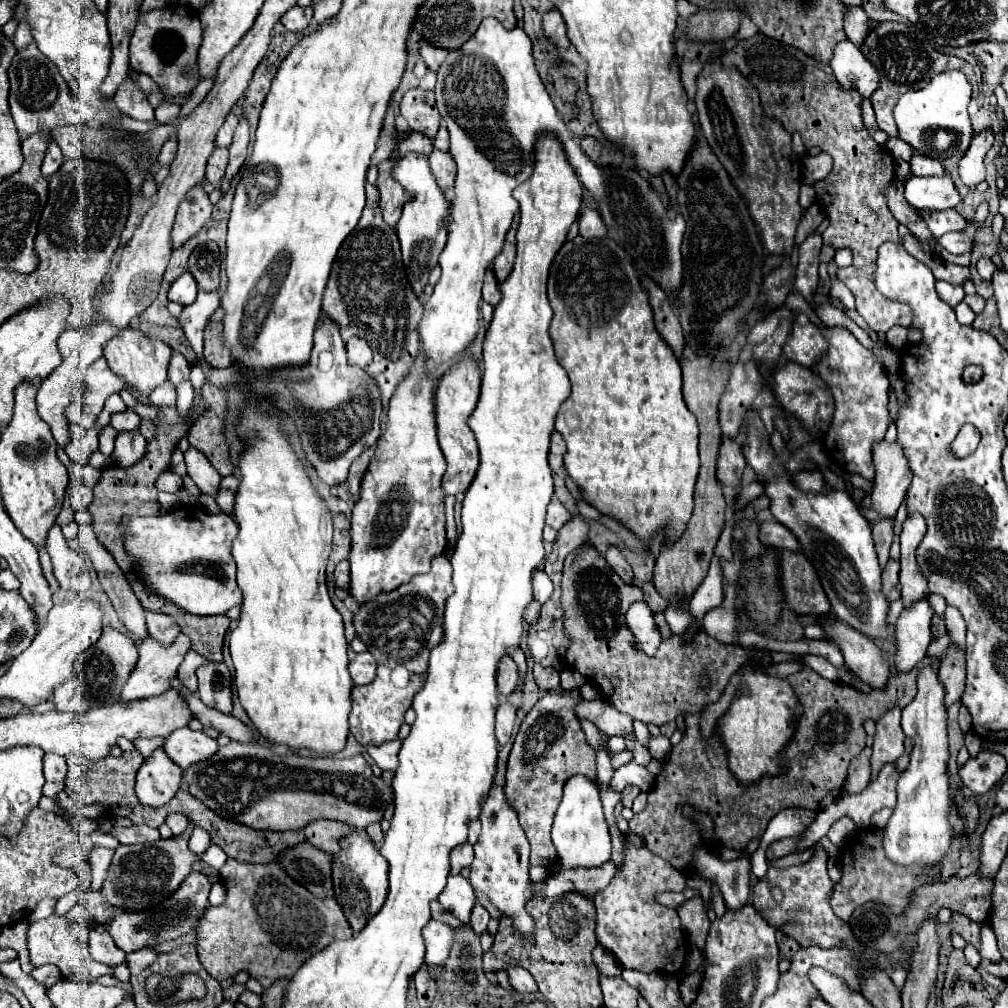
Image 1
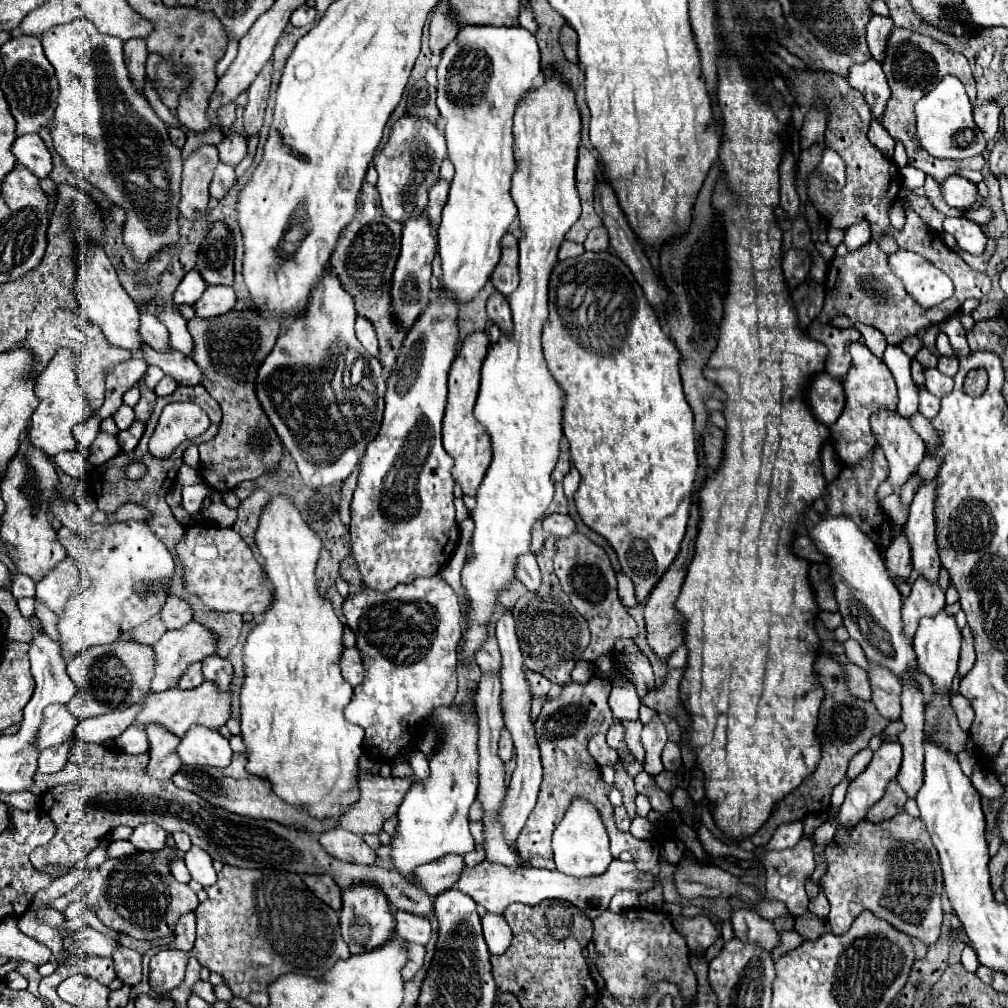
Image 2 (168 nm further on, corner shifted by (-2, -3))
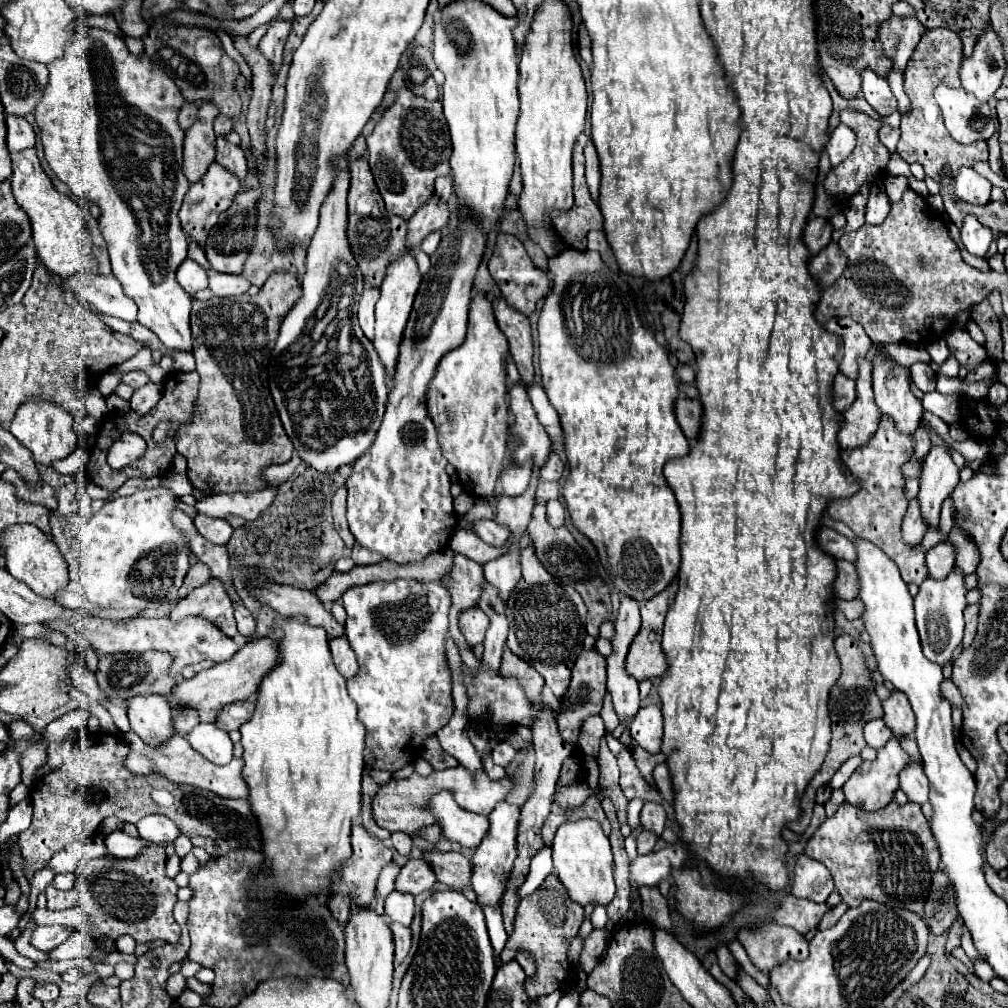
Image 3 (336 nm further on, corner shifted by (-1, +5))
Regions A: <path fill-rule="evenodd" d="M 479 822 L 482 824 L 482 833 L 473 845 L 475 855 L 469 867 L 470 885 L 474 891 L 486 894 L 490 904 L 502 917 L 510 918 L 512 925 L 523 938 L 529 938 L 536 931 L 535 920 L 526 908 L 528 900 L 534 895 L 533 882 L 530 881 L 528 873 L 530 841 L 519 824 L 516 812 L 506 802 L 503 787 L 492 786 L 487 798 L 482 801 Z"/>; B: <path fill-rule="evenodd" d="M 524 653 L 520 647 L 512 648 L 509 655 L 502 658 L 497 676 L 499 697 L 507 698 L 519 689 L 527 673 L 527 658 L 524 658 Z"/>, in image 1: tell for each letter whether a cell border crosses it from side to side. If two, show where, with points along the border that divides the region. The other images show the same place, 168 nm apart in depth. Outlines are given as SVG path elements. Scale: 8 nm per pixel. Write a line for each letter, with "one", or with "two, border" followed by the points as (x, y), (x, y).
A: one
B: two, border (509, 654), (517, 666), (521, 681)

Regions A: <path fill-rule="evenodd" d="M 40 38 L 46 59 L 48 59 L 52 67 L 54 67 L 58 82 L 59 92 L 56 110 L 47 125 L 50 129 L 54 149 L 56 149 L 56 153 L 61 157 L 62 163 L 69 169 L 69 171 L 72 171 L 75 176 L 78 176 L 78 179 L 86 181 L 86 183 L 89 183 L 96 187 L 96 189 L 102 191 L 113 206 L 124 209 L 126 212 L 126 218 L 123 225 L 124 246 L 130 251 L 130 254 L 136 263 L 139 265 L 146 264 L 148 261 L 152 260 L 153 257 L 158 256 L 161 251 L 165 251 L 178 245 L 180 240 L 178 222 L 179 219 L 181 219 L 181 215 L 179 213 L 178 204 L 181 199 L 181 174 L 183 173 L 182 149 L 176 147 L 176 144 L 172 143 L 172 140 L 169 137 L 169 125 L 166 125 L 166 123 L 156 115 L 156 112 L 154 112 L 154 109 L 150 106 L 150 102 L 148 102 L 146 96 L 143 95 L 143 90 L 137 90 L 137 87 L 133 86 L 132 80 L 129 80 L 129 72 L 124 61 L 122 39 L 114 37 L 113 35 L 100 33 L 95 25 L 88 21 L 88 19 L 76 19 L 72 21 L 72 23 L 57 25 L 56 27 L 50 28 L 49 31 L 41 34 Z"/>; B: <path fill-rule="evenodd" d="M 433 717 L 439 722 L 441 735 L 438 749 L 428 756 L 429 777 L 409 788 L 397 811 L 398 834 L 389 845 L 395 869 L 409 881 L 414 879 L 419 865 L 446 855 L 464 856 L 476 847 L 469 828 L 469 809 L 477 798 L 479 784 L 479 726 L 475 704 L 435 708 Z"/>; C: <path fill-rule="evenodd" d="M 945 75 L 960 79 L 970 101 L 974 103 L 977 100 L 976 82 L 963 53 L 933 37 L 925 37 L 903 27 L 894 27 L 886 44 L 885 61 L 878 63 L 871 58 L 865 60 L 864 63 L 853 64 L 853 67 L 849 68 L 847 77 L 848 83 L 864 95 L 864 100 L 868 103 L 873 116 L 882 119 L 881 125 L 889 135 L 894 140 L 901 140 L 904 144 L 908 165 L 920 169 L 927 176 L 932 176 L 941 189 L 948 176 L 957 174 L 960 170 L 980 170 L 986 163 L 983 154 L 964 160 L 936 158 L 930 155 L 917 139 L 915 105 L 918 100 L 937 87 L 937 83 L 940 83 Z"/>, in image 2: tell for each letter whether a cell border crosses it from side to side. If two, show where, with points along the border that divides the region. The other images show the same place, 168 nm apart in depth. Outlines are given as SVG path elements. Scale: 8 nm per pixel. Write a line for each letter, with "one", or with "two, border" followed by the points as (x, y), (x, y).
A: one
B: one
C: two, border (881, 63), (883, 75), (890, 91), (890, 96), (881, 118)

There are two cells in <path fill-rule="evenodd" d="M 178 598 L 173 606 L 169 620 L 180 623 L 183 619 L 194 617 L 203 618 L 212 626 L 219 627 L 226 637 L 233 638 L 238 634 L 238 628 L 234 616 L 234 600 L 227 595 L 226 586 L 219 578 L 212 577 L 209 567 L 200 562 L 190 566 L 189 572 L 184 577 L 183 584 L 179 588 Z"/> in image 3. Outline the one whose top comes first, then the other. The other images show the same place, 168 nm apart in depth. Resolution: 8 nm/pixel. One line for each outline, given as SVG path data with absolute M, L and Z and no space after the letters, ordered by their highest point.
M200 562L190 566L189 572L184 577L183 584L179 588L178 598L187 597L193 590L205 585L212 578L211 571L205 563Z
M212 577L209 582L193 590L187 597L175 602L169 620L180 623L183 619L203 618L212 626L219 627L226 637L238 634L234 616L234 600L227 595L226 586L219 578Z

